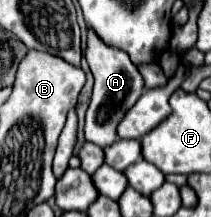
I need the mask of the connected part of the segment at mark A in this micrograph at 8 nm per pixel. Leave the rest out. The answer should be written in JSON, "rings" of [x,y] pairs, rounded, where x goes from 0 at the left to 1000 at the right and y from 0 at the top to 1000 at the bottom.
{"rings":[[[417,138],[417,230],[408,276],[427,295],[427,323],[445,341],[445,433],[427,461],[427,498],[408,516],[408,581],[398,618],[417,654],[445,654],[483,682],[540,664],[559,645],[559,571],[597,535],[597,516],[645,479],[645,461],[682,424],[682,359],[654,332],[654,313],[626,295],[626,276],[597,258],[597,240],[559,240],[550,221],[502,221],[445,147]]]}

